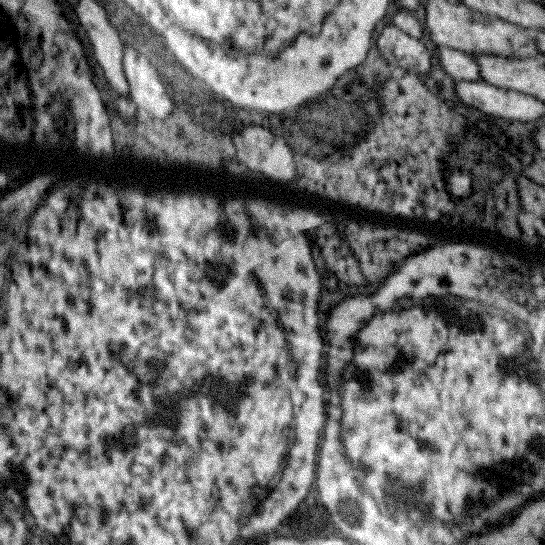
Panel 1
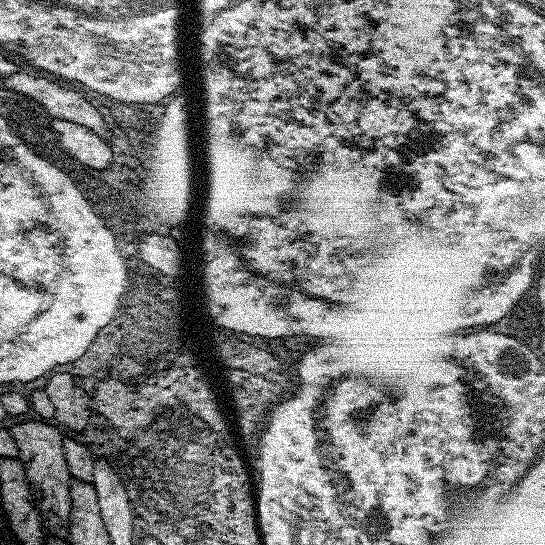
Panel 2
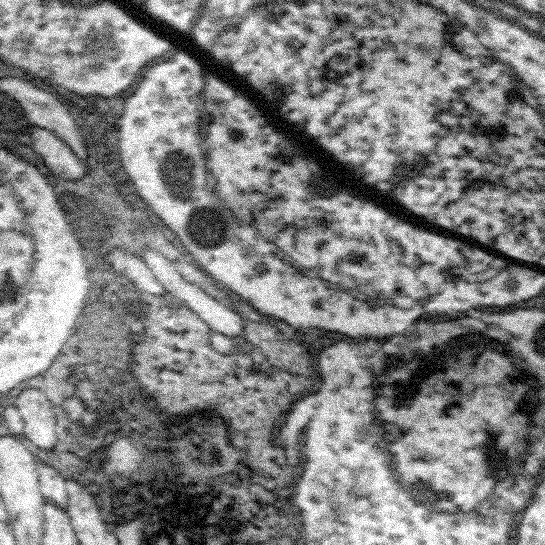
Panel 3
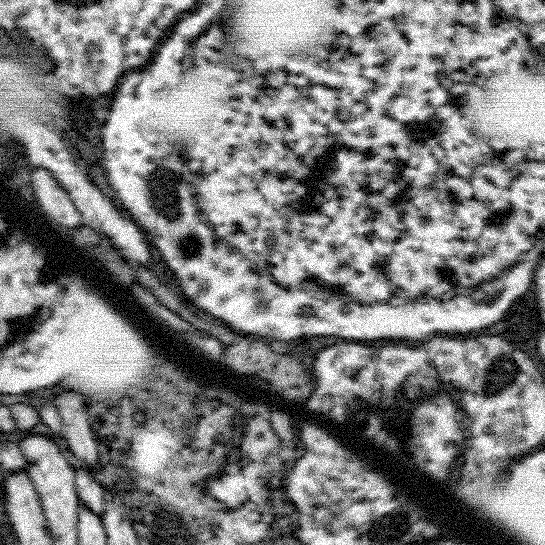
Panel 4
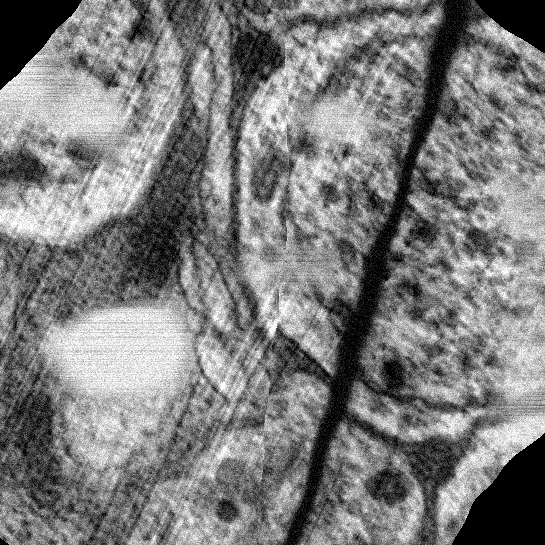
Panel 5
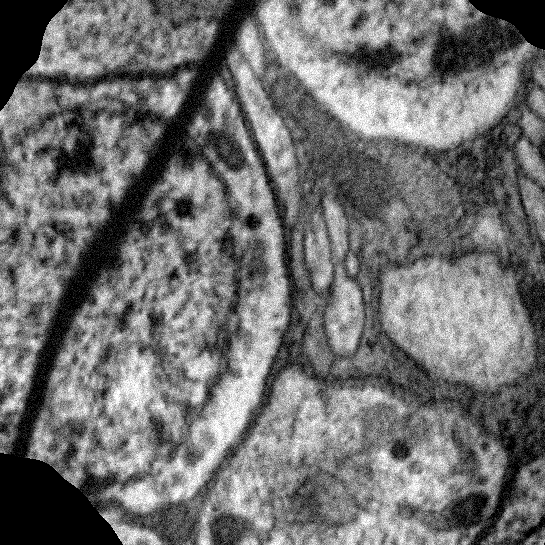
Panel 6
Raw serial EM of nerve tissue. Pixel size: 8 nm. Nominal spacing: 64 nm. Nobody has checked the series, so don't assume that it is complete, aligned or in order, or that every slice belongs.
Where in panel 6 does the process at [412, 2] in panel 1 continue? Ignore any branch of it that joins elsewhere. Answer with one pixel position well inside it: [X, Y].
[532, 129]

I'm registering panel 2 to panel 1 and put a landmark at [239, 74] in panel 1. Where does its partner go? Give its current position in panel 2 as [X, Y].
[73, 231]

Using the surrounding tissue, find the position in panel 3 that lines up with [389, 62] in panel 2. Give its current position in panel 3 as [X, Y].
[380, 84]

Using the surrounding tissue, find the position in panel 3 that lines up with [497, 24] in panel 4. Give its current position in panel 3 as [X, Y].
[485, 54]

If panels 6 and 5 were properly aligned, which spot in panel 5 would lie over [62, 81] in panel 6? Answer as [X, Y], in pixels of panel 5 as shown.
[437, 2]

